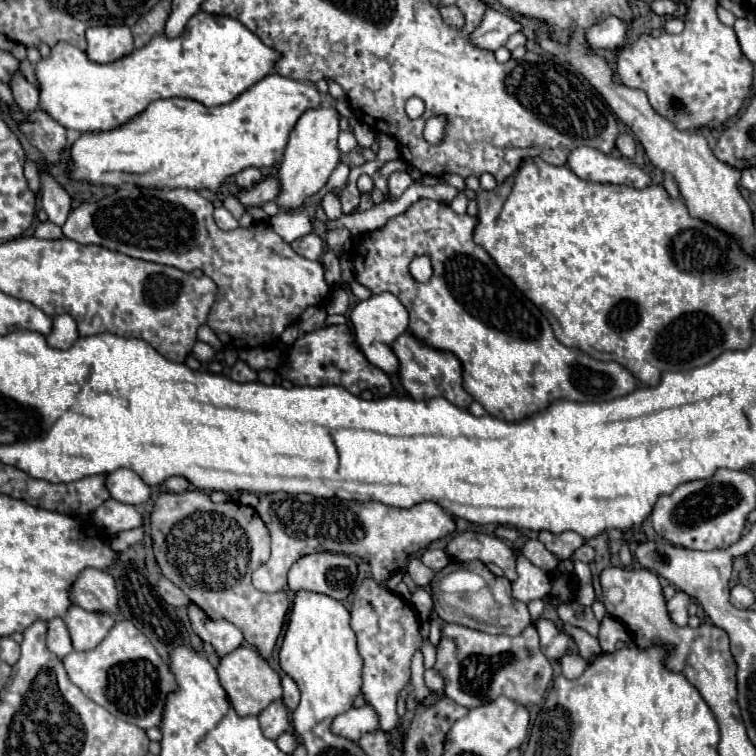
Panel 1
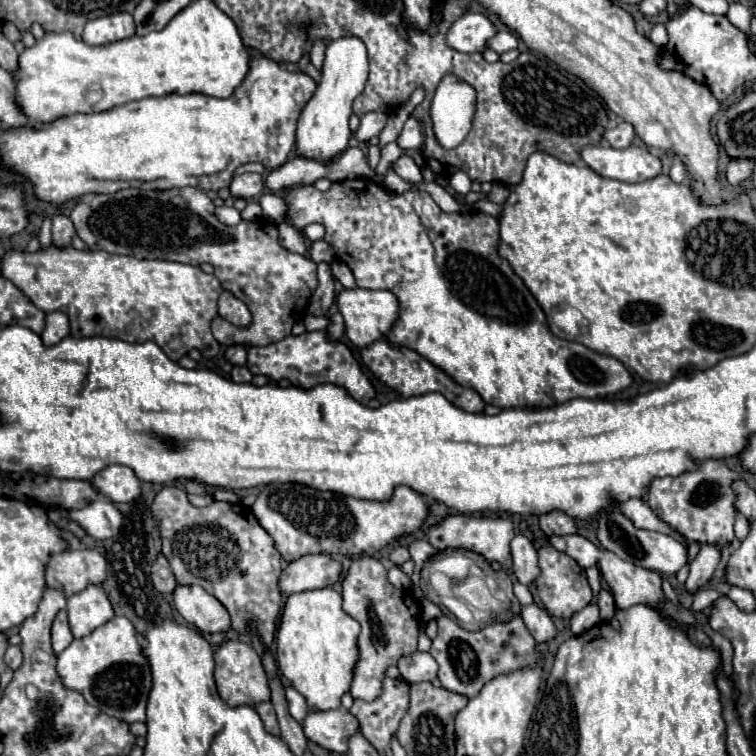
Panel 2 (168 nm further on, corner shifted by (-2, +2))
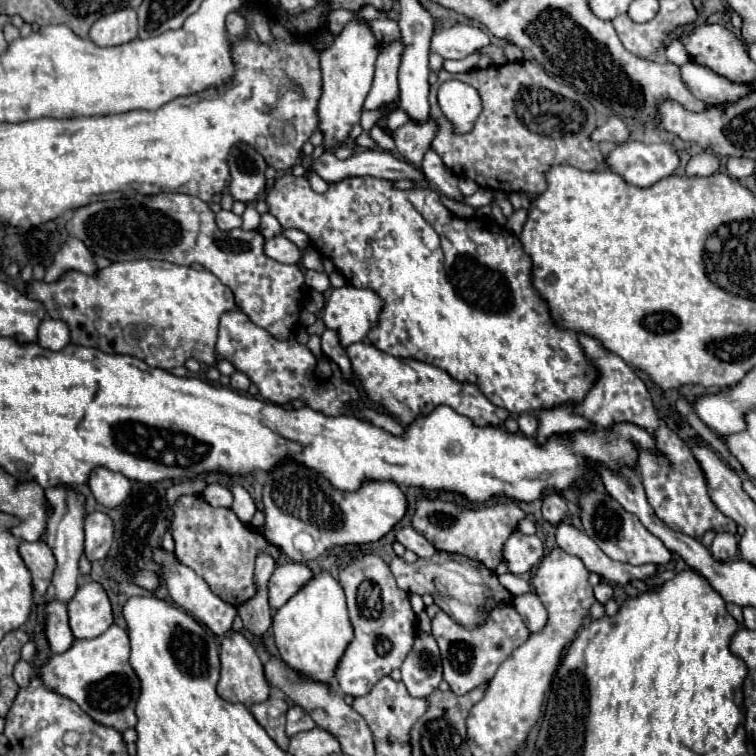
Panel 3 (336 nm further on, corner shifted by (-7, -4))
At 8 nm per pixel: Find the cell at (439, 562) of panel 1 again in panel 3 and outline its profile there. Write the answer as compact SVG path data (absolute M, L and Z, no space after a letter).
M403 527L403 529L399 529L395 537L397 537L397 541L399 541L405 549L415 551L419 557L429 559L429 557L435 553L435 547L433 547L423 535L419 535L419 533L417 533L415 529L411 529L411 527Z

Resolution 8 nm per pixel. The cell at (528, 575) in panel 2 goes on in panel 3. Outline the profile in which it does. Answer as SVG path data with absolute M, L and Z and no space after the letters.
M513 531L503 547L503 561L513 575L529 573L543 557L543 543L537 535Z

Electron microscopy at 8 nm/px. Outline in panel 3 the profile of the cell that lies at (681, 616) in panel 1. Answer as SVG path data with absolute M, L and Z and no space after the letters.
M717 533L715 541L711 545L711 553L719 561L731 561L737 553L737 537L731 533Z

